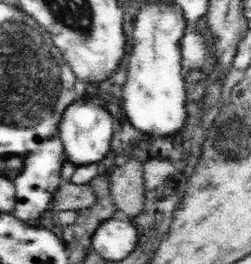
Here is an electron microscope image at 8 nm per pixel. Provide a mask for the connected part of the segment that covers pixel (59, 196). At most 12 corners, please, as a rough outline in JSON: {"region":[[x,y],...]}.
{"region":[[62,184],[52,210],[83,210],[97,202],[90,184]]}

